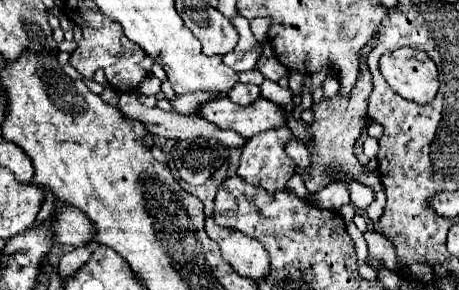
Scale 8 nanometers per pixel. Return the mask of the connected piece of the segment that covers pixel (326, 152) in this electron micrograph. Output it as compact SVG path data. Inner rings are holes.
M362 65L356 87L352 89L352 93L348 97L336 95L332 99L322 99L320 103L312 105L312 111L314 111L314 121L310 123L312 141L306 143L306 147L312 155L312 167L308 167L308 171L300 171L304 185L310 193L318 193L322 187L332 183L332 169L336 169L338 175L348 175L348 179L356 179L358 183L368 185L370 189L374 189L374 193L384 189L380 183L380 177L376 173L368 173L366 167L360 165L358 159L354 157L354 143L360 137L360 131L364 127L370 91L372 91L372 75Z

